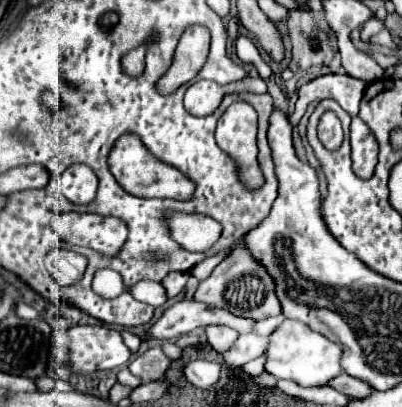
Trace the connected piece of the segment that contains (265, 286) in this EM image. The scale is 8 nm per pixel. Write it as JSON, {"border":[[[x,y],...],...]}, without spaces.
{"border":[[[240,249],[238,253],[228,255],[212,271],[212,275],[198,285],[198,289],[194,293],[194,301],[206,303],[208,307],[230,311],[232,315],[238,315],[238,317],[256,319],[256,321],[282,313],[282,309],[278,305],[278,297],[274,295],[274,283],[272,283],[270,275],[266,275],[266,271],[262,271],[260,263],[254,263],[254,259],[250,259],[250,255],[246,255],[246,249]]]}

